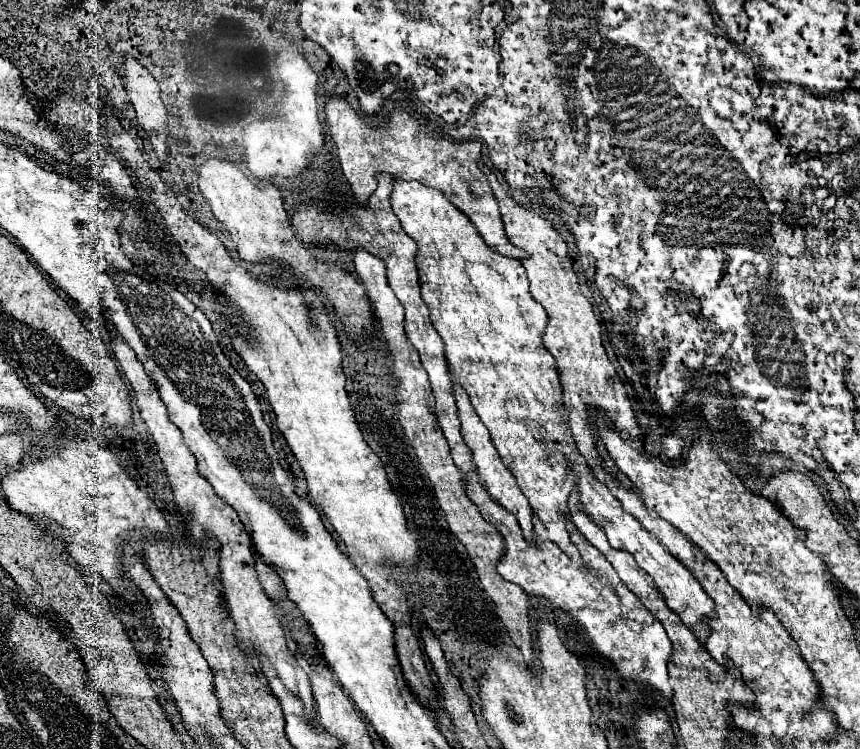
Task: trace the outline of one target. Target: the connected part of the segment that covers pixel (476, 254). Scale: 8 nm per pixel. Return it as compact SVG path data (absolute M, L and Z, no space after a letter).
M394 178L390 202L404 232L418 244L422 298L430 308L434 328L444 340L448 366L468 392L476 414L490 430L492 444L516 476L534 514L544 526L572 520L568 494L578 490L582 508L604 528L608 542L638 560L638 566L654 578L668 600L668 608L706 644L712 634L710 622L716 616L714 600L682 562L676 562L634 516L624 512L620 500L598 482L576 448L562 406L556 362L542 344L548 318L528 290L526 268L518 260L492 252L468 216L436 188Z

